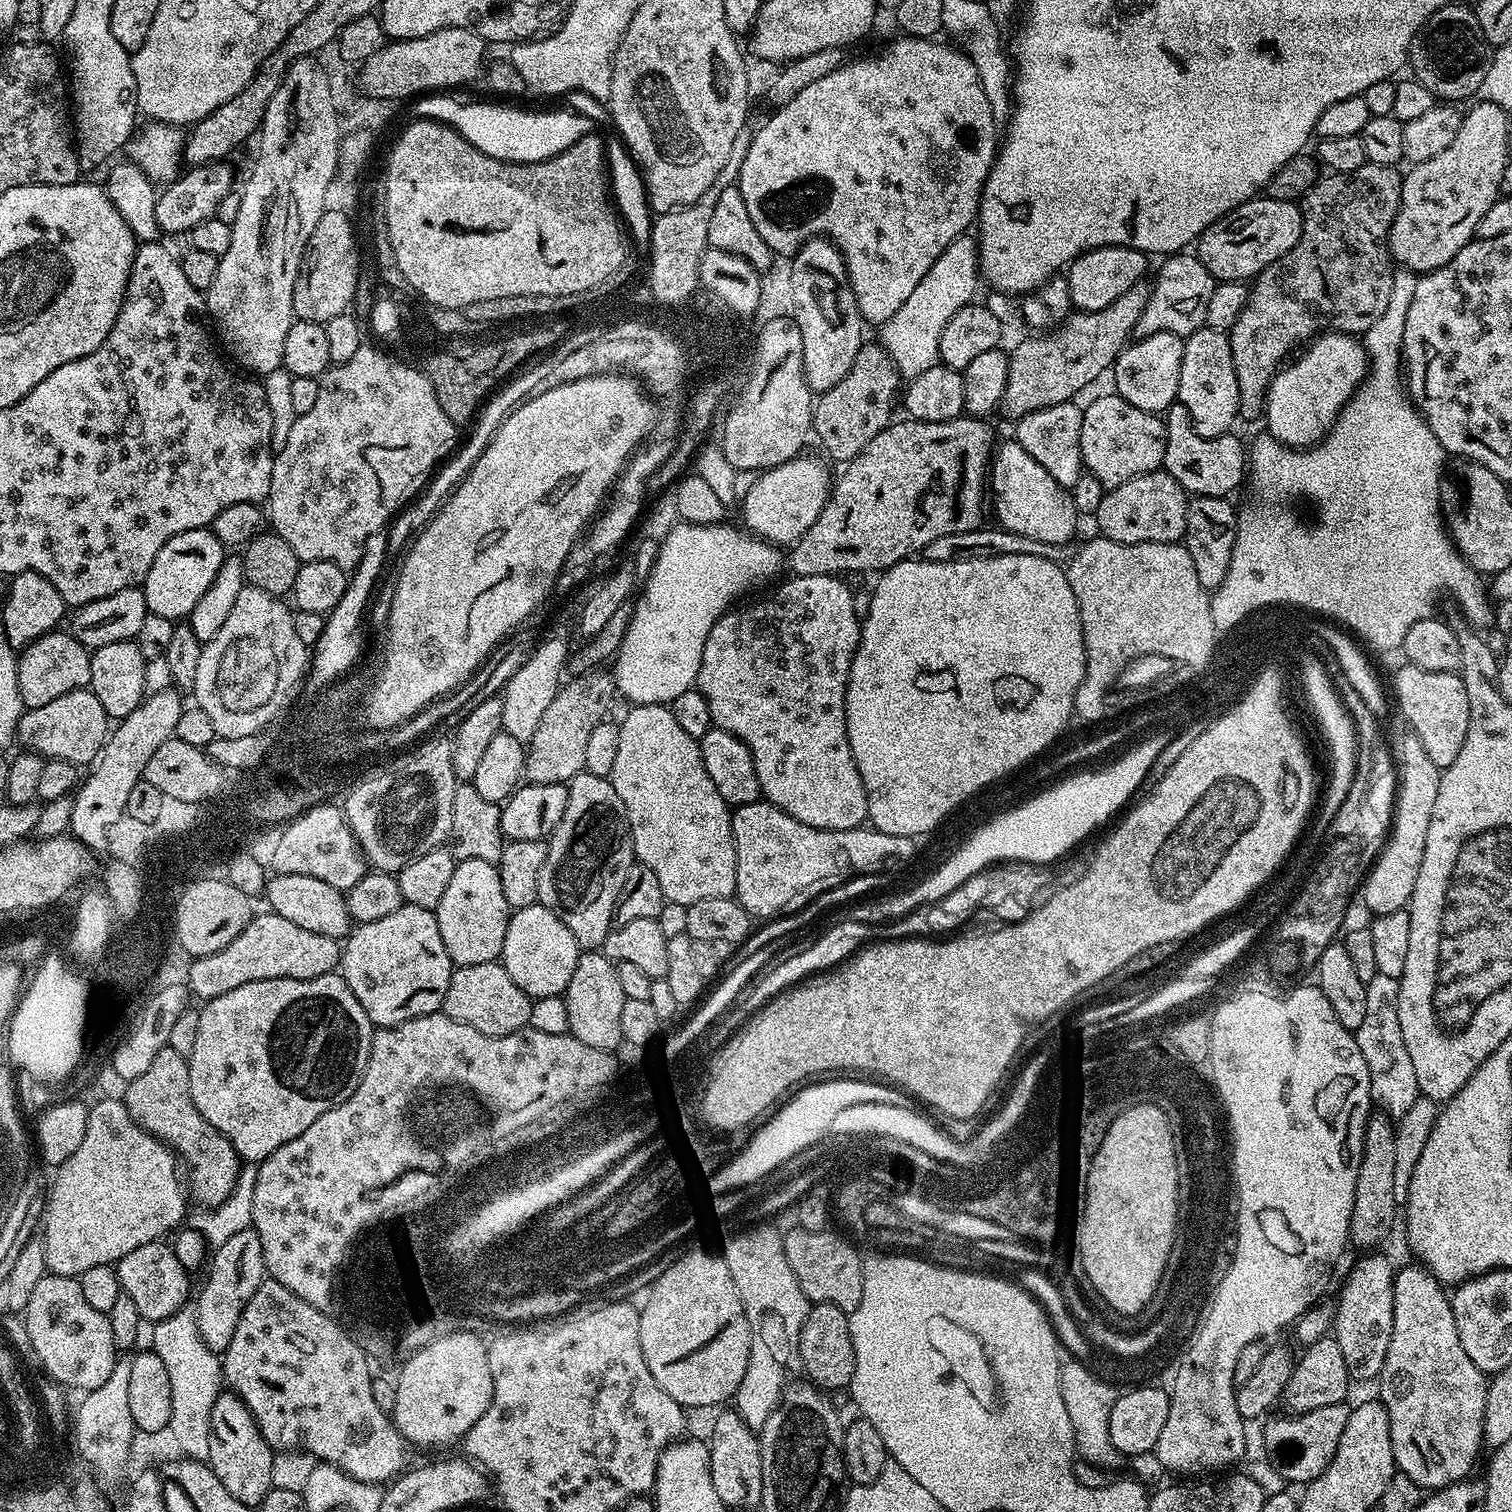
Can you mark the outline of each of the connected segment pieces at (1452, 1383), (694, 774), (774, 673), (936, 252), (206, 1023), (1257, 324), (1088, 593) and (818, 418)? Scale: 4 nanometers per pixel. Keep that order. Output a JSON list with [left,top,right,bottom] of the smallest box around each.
[[1376,1262,1488,1490],[610,704,738,904],[695,575,868,832],[738,35,998,326],[188,972,374,1162],[1228,164,1404,420],[1066,539,1212,720],[812,342,901,461]]

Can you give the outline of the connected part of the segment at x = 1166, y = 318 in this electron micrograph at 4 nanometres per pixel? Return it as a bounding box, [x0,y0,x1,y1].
[1135,250,1217,338]

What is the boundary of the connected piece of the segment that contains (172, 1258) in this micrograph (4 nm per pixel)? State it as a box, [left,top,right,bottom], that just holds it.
[114,1239,190,1322]

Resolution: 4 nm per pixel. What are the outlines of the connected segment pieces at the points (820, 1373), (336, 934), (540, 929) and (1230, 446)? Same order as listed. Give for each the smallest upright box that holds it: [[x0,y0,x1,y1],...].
[[796,1304,856,1394],[266,874,354,941],[502,902,581,998],[1163,402,1246,497]]

